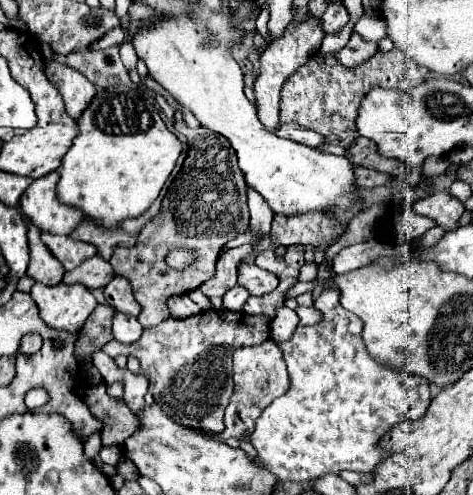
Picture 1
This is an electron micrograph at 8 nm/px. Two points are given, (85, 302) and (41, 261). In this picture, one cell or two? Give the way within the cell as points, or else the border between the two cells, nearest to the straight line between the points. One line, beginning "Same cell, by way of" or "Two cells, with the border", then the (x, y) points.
Two cells, with the border (34, 282), (42, 283), (43, 285), (48, 286), (59, 285), (59, 283), (62, 282)

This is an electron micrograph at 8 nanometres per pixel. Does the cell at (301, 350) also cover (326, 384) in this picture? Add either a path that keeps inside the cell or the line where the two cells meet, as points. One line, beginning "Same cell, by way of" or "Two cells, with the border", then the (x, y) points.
Same cell, by way of (309, 365)

